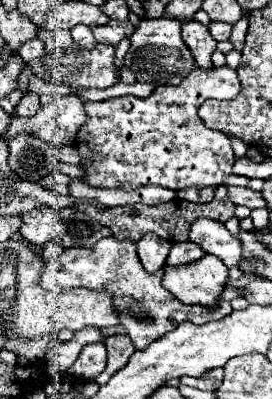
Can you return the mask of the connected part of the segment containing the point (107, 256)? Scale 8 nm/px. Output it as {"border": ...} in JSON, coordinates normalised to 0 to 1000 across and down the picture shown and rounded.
{"border":[[[423,594],[368,599],[342,619],[276,614],[257,624],[232,619],[232,634],[202,649],[165,649],[158,684],[151,684],[151,719],[188,724],[188,709],[268,724],[268,719],[379,719],[423,749],[423,764],[445,779],[445,815],[467,825],[489,865],[504,875],[540,870],[570,850],[599,845],[607,835],[636,830],[673,805],[717,805],[724,815],[813,799],[842,789],[857,774],[835,769],[835,754],[805,754],[790,769],[732,769],[732,764],[680,764],[643,749],[621,729],[599,724],[592,694],[599,679],[540,684],[511,659],[496,609],[489,604],[430,604]]]}

